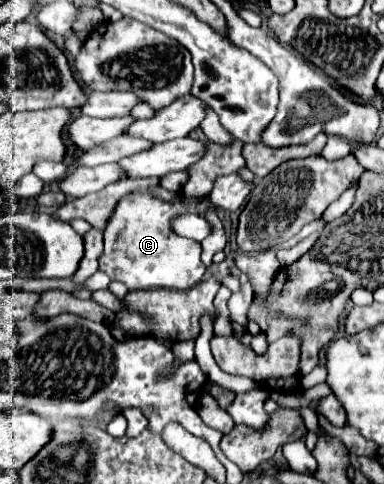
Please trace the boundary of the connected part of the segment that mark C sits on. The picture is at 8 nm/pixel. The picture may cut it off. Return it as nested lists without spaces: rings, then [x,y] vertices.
[[[128,193],[124,195],[104,229],[104,251],[98,257],[100,271],[112,281],[124,283],[130,291],[170,287],[170,289],[190,289],[204,277],[204,263],[200,261],[202,247],[198,241],[184,239],[172,231],[172,219],[178,215],[196,213],[202,215],[206,209],[218,207],[204,197],[204,201],[194,201],[184,193],[174,193],[172,201],[154,197],[152,193]]]

